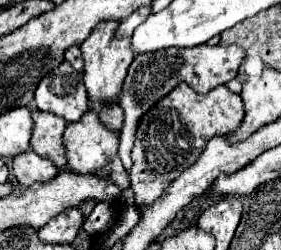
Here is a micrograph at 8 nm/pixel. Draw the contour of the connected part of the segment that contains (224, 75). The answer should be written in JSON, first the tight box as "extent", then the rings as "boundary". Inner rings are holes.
{"extent":[118,46,244,170],"boundary":[[[198,46],[198,48],[166,48],[162,52],[148,52],[134,58],[134,62],[128,68],[128,74],[124,78],[124,88],[118,94],[118,104],[124,110],[124,126],[120,134],[120,160],[126,170],[130,170],[130,152],[134,146],[134,136],[140,124],[140,118],[164,96],[168,96],[170,90],[174,90],[180,82],[186,82],[192,86],[198,94],[206,94],[214,90],[216,86],[222,86],[236,78],[238,68],[244,60],[244,52],[238,46]]]}

